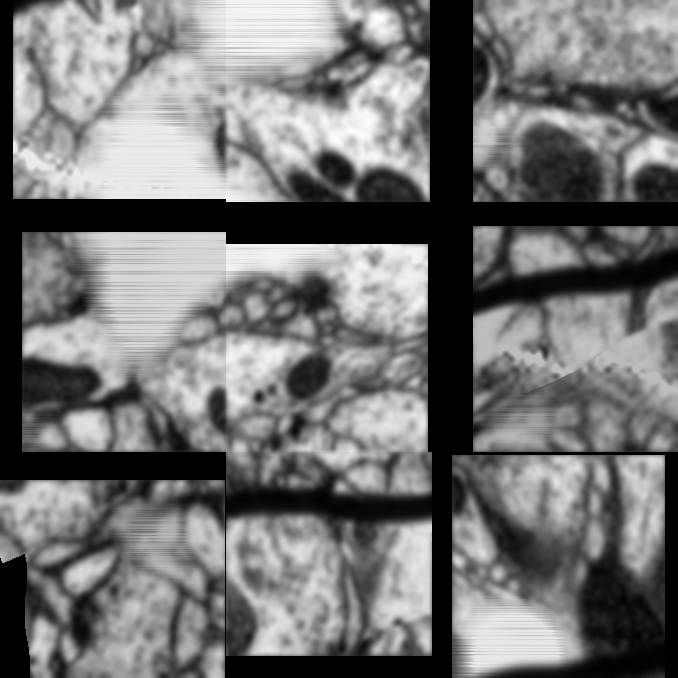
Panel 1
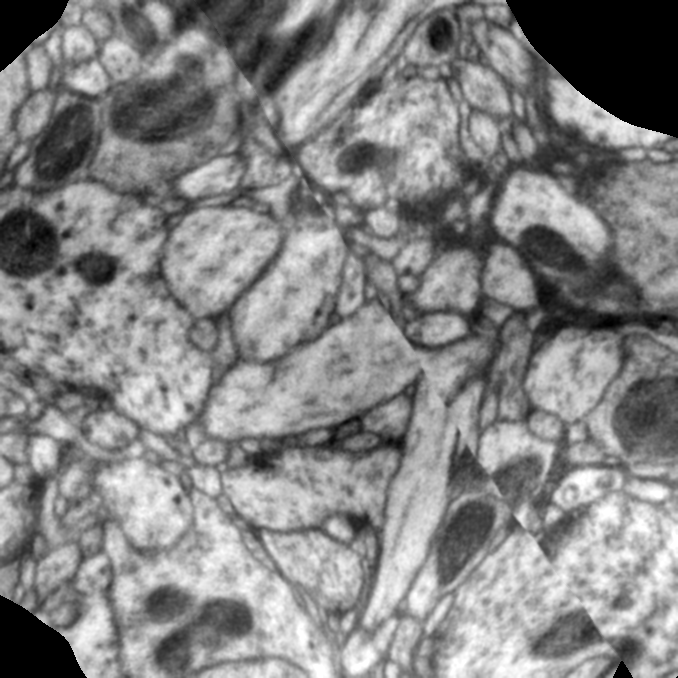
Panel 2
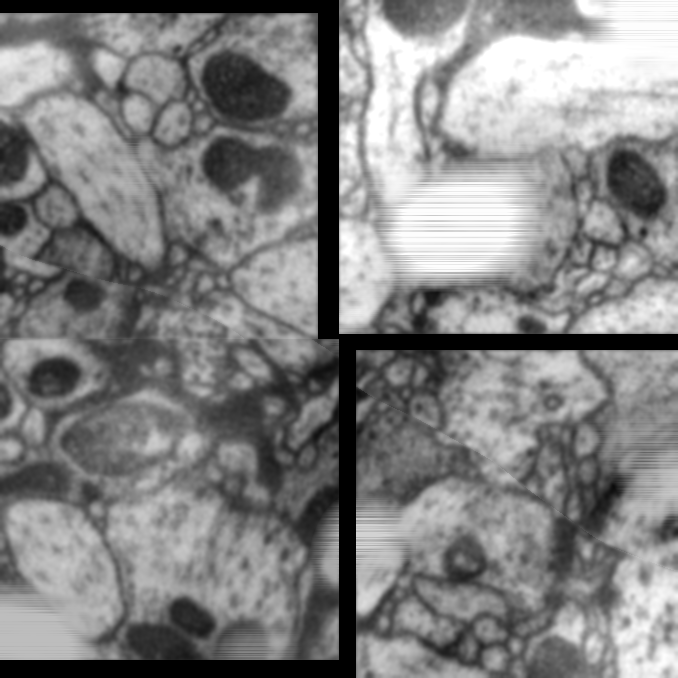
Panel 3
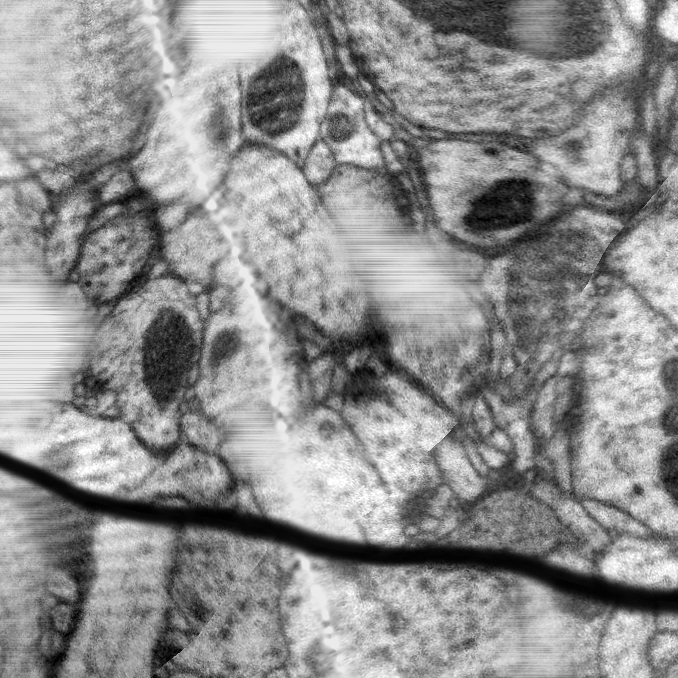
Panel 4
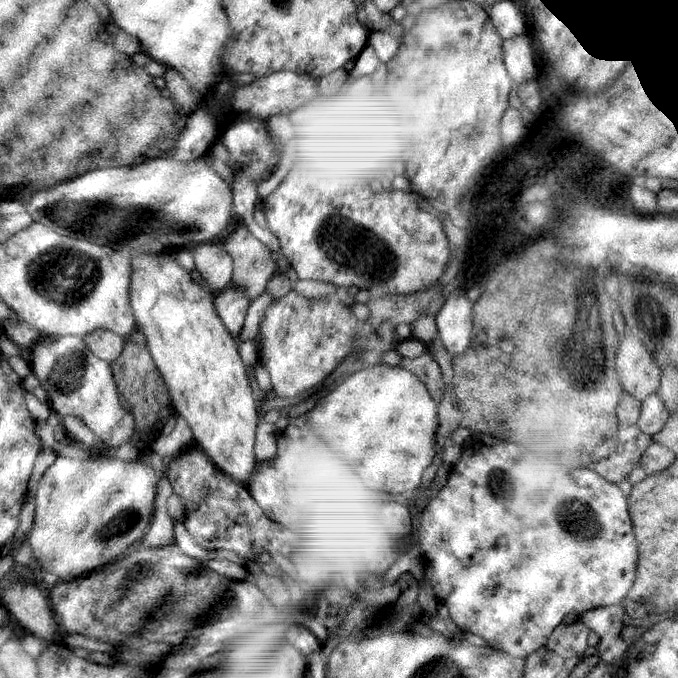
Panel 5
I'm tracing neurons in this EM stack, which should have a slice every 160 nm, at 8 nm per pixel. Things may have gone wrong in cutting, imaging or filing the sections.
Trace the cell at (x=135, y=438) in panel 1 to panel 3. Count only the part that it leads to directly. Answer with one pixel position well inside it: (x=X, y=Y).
(x=164, y=79)

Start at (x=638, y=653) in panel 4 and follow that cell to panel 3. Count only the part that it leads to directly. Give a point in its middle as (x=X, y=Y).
(x=463, y=601)

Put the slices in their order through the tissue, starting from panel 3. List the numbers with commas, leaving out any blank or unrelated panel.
3, 4, 5, 1, 2

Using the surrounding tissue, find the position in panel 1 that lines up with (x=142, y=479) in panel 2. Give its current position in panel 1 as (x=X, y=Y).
(x=228, y=360)

